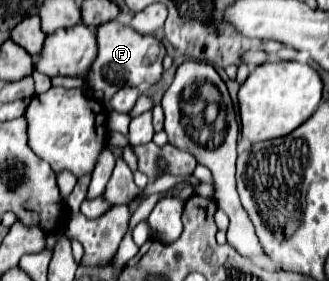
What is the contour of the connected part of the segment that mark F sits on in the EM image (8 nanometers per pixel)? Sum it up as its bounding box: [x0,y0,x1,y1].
[51,20,165,100]

